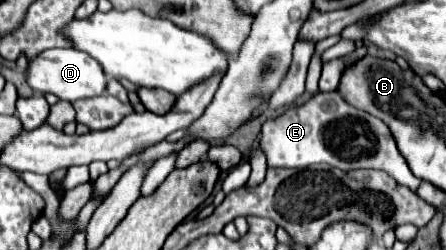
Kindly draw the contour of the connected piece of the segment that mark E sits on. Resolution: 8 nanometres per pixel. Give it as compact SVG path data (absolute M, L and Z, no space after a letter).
M339 91L317 93L307 103L287 109L277 119L265 121L259 143L267 155L269 167L273 169L301 169L317 163L327 163L341 171L385 171L389 177L409 187L411 191L417 191L421 183L421 179L411 173L405 157L399 153L389 127L367 111L345 103Z

